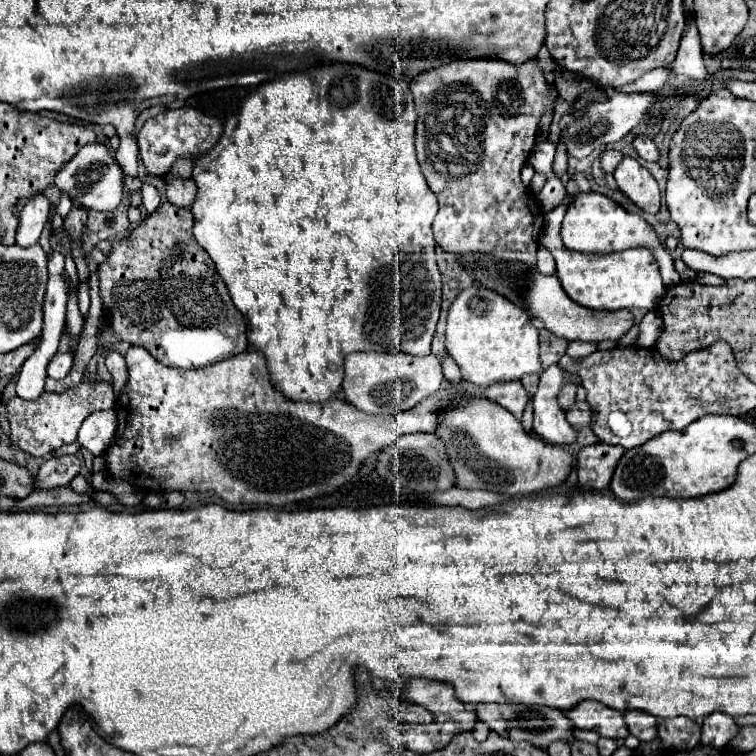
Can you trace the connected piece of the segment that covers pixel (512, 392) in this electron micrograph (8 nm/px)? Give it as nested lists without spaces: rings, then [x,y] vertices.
[[[510,381],[510,383],[496,383],[484,391],[488,399],[494,399],[498,405],[506,407],[516,419],[522,419],[522,413],[528,405],[528,393],[522,387],[520,381]]]

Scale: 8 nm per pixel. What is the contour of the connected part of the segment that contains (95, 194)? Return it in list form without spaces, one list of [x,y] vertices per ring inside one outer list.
[[[92,143],[82,147],[54,177],[54,185],[60,191],[68,191],[78,205],[94,211],[114,211],[124,195],[124,171],[120,171],[118,161],[110,155],[106,145]]]

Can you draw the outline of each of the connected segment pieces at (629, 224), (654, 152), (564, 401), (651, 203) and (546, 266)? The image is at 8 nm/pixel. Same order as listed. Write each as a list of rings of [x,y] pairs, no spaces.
[[[576,193],[574,201],[568,205],[564,221],[562,221],[562,243],[568,249],[580,251],[580,253],[614,253],[614,251],[624,251],[630,247],[646,247],[652,251],[654,259],[658,261],[660,275],[664,285],[678,285],[680,283],[680,273],[674,267],[674,259],[668,253],[668,249],[662,247],[654,227],[646,223],[640,215],[628,213],[624,207],[614,203],[610,197],[602,193]]]
[[[638,135],[632,145],[634,145],[640,159],[646,159],[646,161],[656,161],[658,159],[658,149],[656,149],[656,145],[654,145],[654,141],[650,137]]]
[[[568,383],[562,387],[562,391],[558,395],[558,403],[566,411],[566,409],[570,409],[570,405],[574,405],[574,401],[576,401],[576,385]]]
[[[624,157],[618,169],[614,171],[614,179],[620,191],[628,195],[642,211],[658,213],[660,209],[658,183],[636,159]]]
[[[540,247],[538,249],[538,267],[536,267],[540,273],[544,275],[554,275],[556,273],[556,265],[554,265],[554,257],[552,253],[548,253],[548,249]]]

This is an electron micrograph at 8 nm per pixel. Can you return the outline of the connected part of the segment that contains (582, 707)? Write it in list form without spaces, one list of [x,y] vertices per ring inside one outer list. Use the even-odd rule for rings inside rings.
[[[582,701],[580,705],[576,705],[576,709],[568,709],[568,717],[576,725],[576,729],[592,729],[602,737],[624,739],[628,735],[622,713],[598,701]]]

